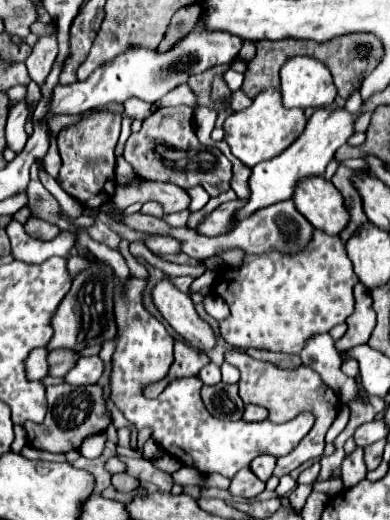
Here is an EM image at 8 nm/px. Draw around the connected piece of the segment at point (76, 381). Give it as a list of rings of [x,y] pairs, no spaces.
[[[98,355],[82,357],[76,363],[76,367],[64,377],[64,381],[70,385],[90,385],[90,383],[98,383],[102,373],[104,373],[104,361]]]

